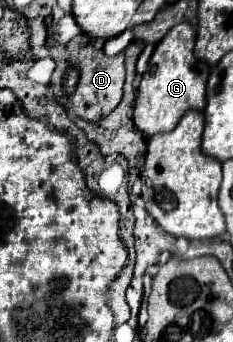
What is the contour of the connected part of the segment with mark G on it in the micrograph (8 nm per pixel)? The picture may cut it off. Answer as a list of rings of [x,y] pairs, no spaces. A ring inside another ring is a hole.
[[[179,23],[155,45],[147,71],[141,77],[141,85],[137,89],[133,107],[133,123],[137,131],[141,131],[145,137],[169,133],[177,127],[179,119],[187,111],[205,109],[205,85],[209,77],[209,65],[195,59],[193,47],[195,29],[189,23]]]

